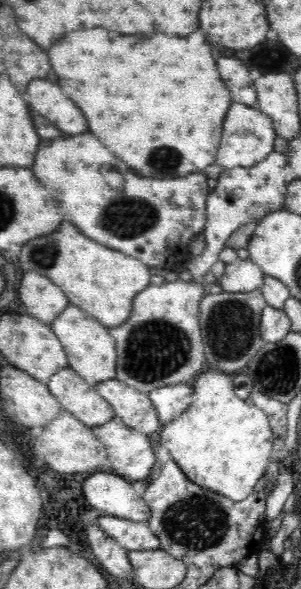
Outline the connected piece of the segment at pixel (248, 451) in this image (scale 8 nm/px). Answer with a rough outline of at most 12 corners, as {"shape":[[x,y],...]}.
{"shape":[[218,368],[159,443],[192,482],[233,500],[273,453],[268,416]]}

